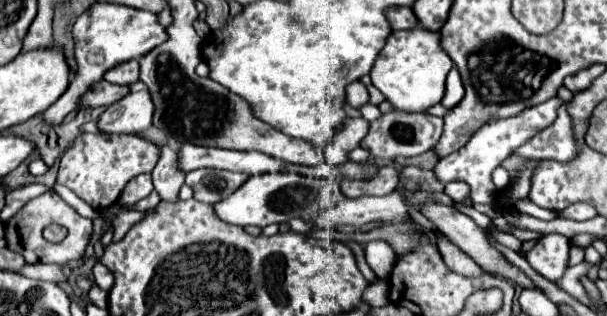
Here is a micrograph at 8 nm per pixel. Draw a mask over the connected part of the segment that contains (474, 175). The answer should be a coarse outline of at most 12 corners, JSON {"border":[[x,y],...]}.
{"border":[[552,97],[478,129],[464,149],[434,167],[440,181],[464,181],[474,203],[494,205],[492,171],[552,125]]}

